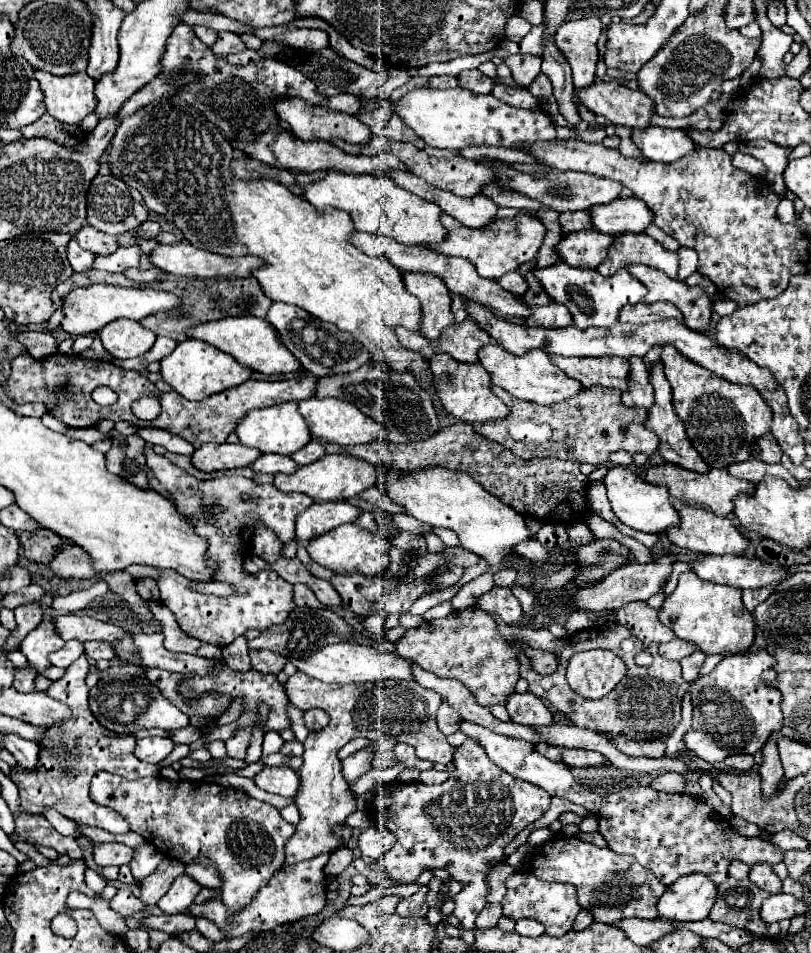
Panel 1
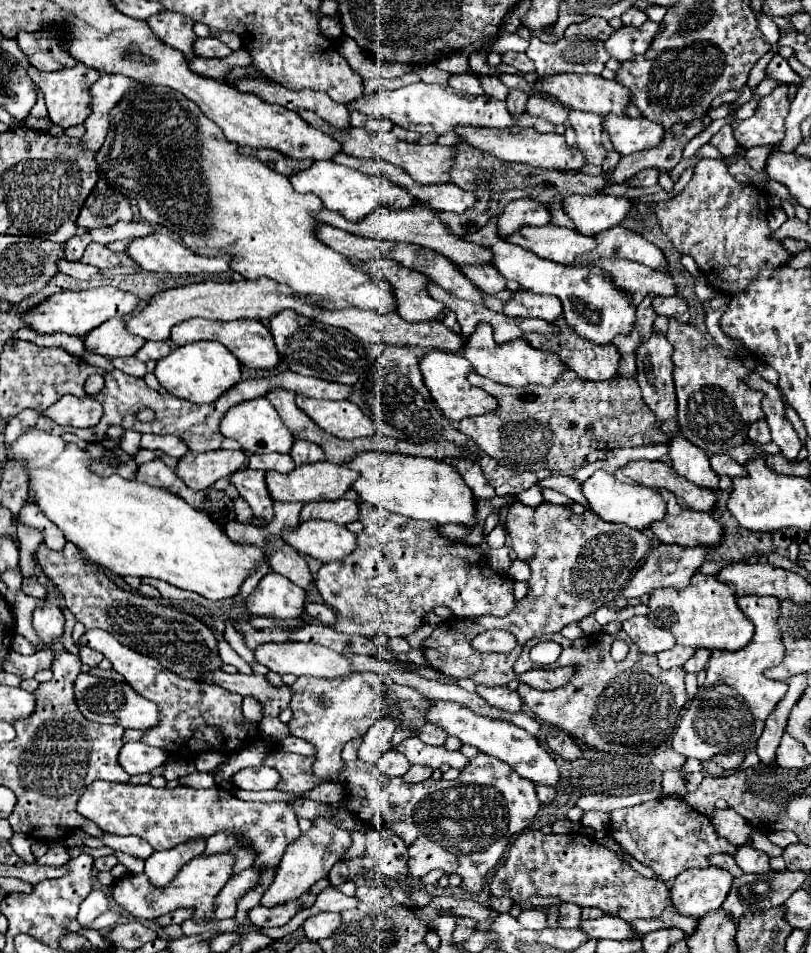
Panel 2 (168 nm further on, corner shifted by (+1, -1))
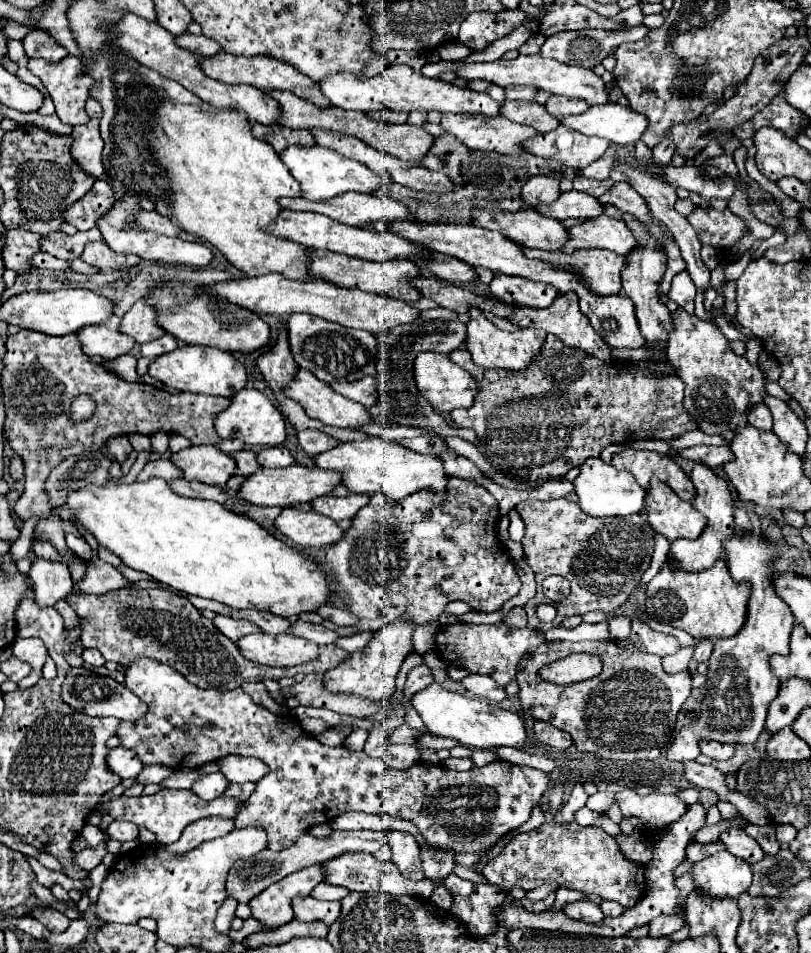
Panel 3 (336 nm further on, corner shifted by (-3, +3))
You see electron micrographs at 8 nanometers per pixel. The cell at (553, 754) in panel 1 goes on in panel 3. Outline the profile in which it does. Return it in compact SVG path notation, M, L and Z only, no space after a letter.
M535 721L533 731L544 745L550 745L554 749L568 749L572 745L572 739L568 737L568 733L560 731L550 723Z

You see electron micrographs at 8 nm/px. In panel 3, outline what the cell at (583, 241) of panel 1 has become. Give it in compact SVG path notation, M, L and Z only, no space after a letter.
M522 207L516 213L496 215L476 209L474 223L484 229L496 229L510 241L532 249L562 251L562 245L566 245L568 239L568 229L560 221L536 213L534 207Z

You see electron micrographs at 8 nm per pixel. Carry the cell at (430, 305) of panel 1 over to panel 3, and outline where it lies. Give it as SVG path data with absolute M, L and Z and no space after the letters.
M312 251L310 255L310 271L330 283L336 283L340 287L346 289L362 289L368 293L376 293L376 295L386 295L392 299L400 299L400 301L420 301L422 295L420 291L412 285L412 281L420 275L420 267L410 261L410 259L402 259L402 261L364 261L364 259L356 259L356 257L348 257L348 255L340 255L340 253L332 253L332 251Z

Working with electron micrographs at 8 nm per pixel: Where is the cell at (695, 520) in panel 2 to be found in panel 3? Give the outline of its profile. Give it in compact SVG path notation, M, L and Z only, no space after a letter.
M652 479L648 489L648 523L668 541L696 539L708 521L692 503L680 499L666 483Z

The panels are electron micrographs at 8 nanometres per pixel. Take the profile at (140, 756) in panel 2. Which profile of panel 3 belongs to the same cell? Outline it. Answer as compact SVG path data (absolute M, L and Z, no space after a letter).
M114 747L108 753L108 767L122 779L136 779L144 769L144 763L132 753L132 749Z

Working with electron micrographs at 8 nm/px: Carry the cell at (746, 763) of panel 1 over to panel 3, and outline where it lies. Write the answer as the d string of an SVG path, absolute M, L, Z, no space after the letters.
M702 741L700 751L716 761L722 761L722 759L730 759L734 755L736 747L728 745L728 743L718 743L718 741Z

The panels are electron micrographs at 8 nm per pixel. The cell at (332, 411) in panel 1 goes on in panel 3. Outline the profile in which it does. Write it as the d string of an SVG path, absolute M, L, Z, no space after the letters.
M304 369L298 371L286 393L290 399L298 401L312 419L318 419L324 425L362 427L372 423L372 417L368 417L368 409L364 405L334 393L324 381Z

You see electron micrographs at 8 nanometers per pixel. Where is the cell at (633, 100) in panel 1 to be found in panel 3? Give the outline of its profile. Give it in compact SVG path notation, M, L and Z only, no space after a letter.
M518 55L514 61L498 59L492 63L464 63L456 69L456 75L462 79L486 79L490 83L496 83L500 87L508 85L536 85L542 91L548 91L552 95L564 95L574 99L584 99L588 105L604 105L610 101L608 87L604 85L604 79L598 77L592 69L584 67L572 67L554 59L544 59L540 55Z

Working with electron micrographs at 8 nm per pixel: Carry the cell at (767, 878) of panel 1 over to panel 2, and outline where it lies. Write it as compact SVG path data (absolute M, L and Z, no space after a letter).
M748 843L740 845L734 853L736 865L744 871L744 873L766 873L770 869L770 857L764 851L758 851L754 847L750 847Z

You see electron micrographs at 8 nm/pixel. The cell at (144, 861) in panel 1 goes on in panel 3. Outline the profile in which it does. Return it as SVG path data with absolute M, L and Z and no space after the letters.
M112 821L106 829L106 835L110 839L116 839L116 841L124 843L124 841L138 839L138 827L132 825L132 823L126 823L126 821Z

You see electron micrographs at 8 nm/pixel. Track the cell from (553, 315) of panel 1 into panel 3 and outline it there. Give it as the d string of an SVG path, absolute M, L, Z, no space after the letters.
M496 273L494 281L490 283L490 291L498 301L532 309L546 309L558 297L558 289L554 289L552 285L540 285L500 273Z

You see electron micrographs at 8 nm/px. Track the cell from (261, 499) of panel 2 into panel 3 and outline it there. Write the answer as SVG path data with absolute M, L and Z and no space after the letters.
M238 451L238 453L232 453L232 457L236 459L236 465L238 465L236 475L250 477L260 469L260 463L256 461L256 455L252 451Z

